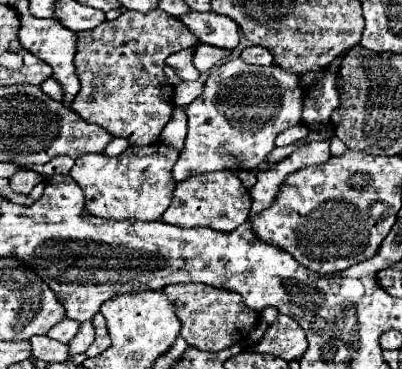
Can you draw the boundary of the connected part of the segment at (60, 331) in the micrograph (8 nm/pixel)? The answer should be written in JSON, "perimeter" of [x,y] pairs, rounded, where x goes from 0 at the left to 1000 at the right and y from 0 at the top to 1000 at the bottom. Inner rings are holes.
{"perimeter":[[[162,862],[157,873],[147,873],[142,883],[132,883],[132,889],[122,894],[122,916],[172,932],[172,927],[177,927],[177,916],[192,905],[197,883],[201,883],[201,878],[197,878],[192,867],[172,867],[172,862]]]}

